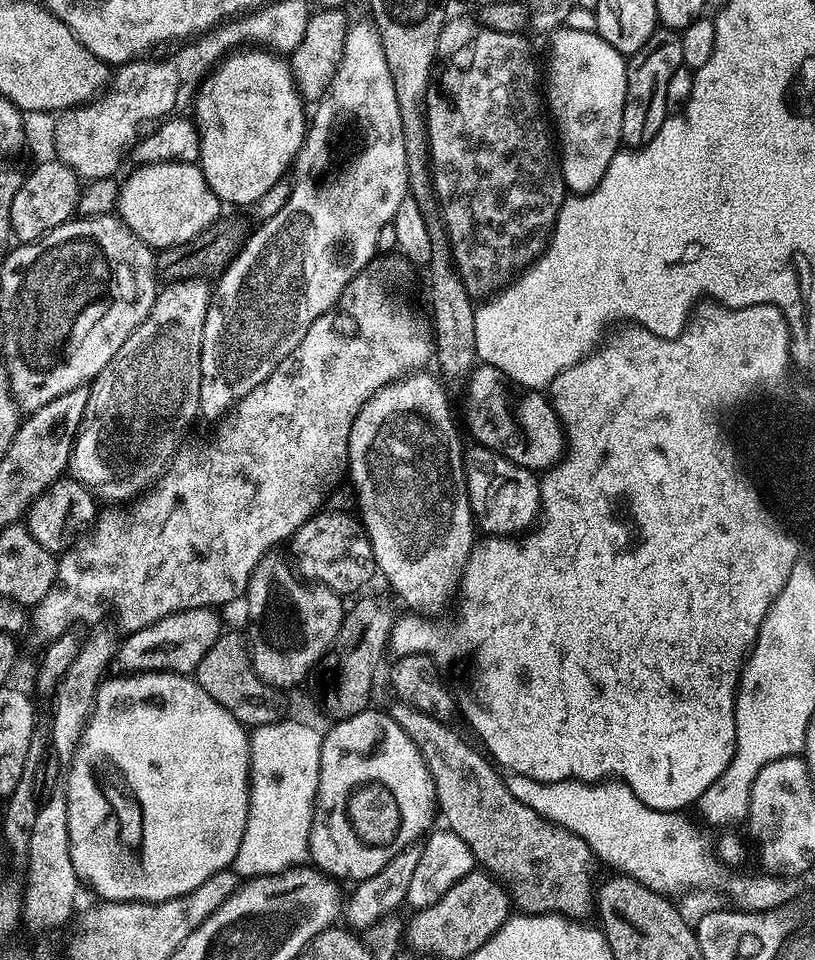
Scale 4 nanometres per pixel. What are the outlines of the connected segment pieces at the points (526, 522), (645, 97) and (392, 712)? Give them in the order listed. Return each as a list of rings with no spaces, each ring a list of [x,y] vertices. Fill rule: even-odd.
[[[472,446],[464,453],[464,477],[472,518],[481,533],[512,538],[527,533],[537,523],[541,515],[540,476],[537,473],[518,467],[489,448]]]
[[[657,27],[655,32],[646,38],[646,42],[637,51],[627,57],[628,73],[626,74],[626,100],[622,113],[621,141],[628,146],[648,144],[662,122],[668,119],[670,109],[666,102],[666,82],[670,82],[674,70],[684,63],[684,40],[674,28]]]
[[[395,703],[387,705],[388,715],[418,746],[434,782],[439,815],[444,815],[446,827],[470,846],[477,865],[506,885],[521,913],[587,917],[584,915],[594,908],[594,883],[588,874],[594,857],[588,843],[542,818],[530,806],[522,806],[505,786],[497,765],[475,743],[467,744],[450,725],[443,724],[436,717],[439,715]]]

